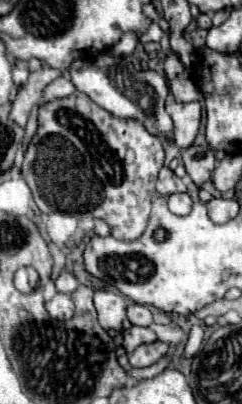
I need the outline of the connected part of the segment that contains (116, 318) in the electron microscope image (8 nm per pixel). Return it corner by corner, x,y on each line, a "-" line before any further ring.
97,290
95,296
93,296
93,302
95,302
97,314
99,314
99,324
105,330
111,330
111,328
119,330
121,322
127,318
125,316
125,308
127,308
125,298
117,292

